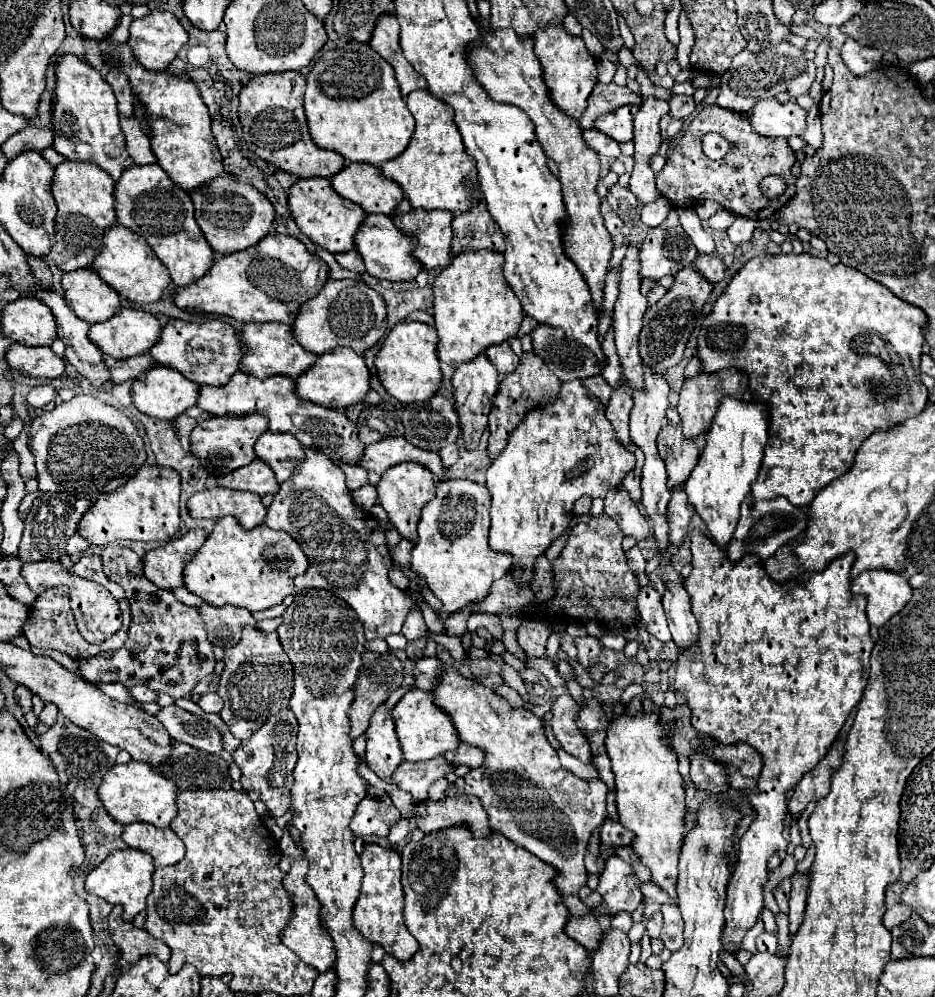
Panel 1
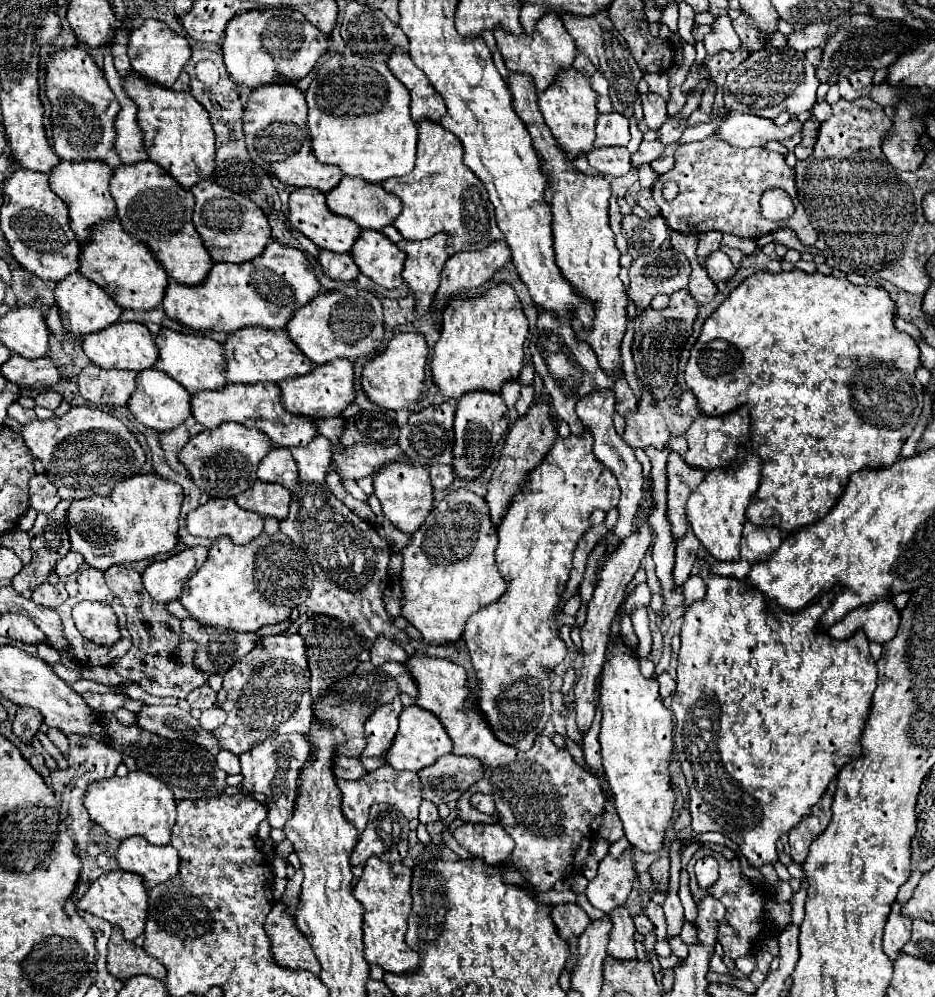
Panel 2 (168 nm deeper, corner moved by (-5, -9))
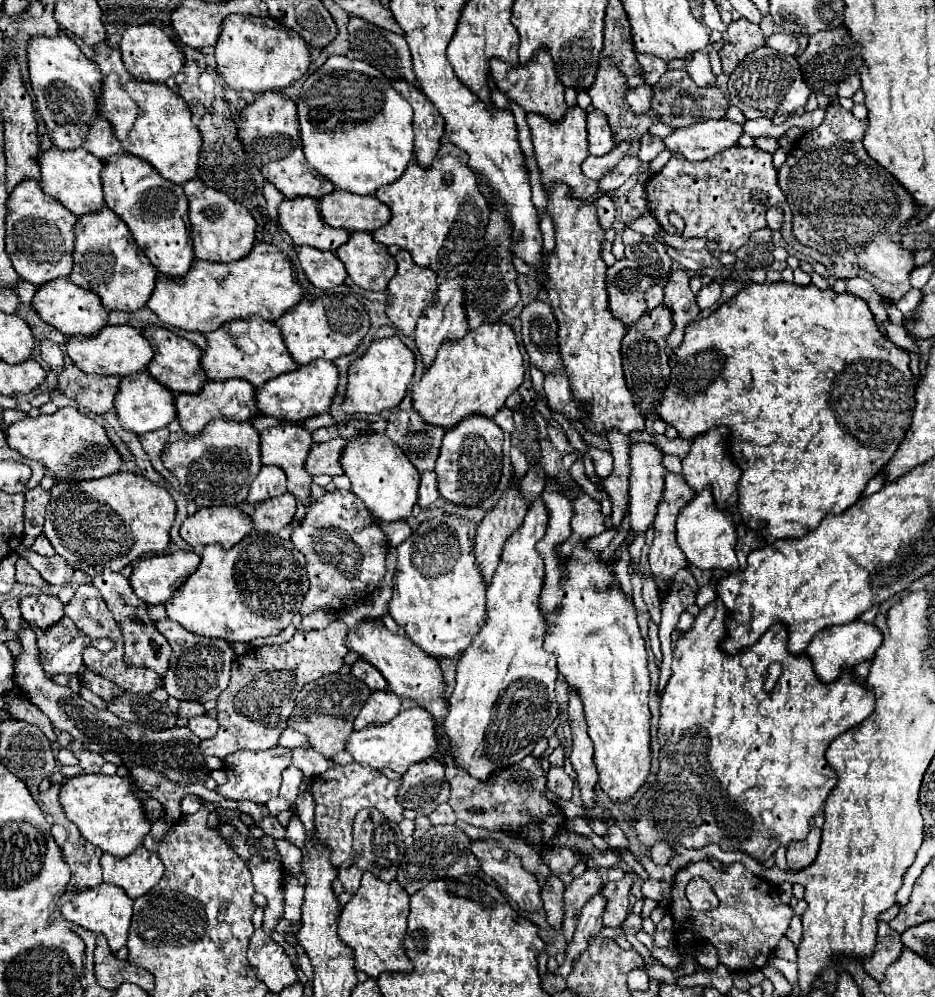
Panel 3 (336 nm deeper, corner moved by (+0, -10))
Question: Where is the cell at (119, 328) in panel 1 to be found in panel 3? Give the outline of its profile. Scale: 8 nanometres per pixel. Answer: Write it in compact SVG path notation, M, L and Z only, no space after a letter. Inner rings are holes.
M104 326L94 336L72 336L66 342L66 352L72 362L86 374L114 374L114 376L128 376L144 370L148 360L152 360L152 346L144 340L144 336L134 330L132 326Z

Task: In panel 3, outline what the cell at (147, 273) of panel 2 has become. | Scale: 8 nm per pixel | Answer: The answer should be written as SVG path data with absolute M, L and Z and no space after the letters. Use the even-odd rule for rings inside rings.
M104 206L98 212L80 216L74 226L74 236L76 246L70 280L86 290L96 292L108 310L136 312L144 308L156 282L156 268L136 246L128 226Z

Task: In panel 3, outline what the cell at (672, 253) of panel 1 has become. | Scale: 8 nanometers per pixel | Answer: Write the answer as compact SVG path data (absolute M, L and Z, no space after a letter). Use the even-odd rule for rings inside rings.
M622 258L622 260L616 260L612 266L608 266L608 270L606 270L606 288L608 288L608 308L610 308L610 312L612 312L612 316L614 318L618 318L624 326L630 326L632 322L636 322L644 312L646 312L646 300L644 300L644 292L646 292L646 288L650 286L650 284L664 284L664 280L668 278L668 276L664 276L664 278L652 278L652 274L650 274L652 270L650 268L640 268L636 262L632 262L632 260L628 260L628 258Z

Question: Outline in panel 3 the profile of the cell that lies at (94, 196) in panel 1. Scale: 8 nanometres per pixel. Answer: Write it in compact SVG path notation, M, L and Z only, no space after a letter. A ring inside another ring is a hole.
M52 146L44 152L40 152L36 162L40 166L40 186L42 186L42 190L48 196L62 202L74 216L82 216L82 214L100 210L104 206L102 182L100 182L100 172L102 172L104 162L100 158L96 158L94 154L90 154L88 150L84 150L84 148L60 150L60 148Z

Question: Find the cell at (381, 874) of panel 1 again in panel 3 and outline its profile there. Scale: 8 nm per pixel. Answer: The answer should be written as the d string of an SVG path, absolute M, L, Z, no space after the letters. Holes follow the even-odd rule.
M364 876L358 892L344 906L338 920L338 938L342 944L354 950L356 970L362 970L370 978L378 978L382 972L410 972L412 962L408 960L402 940L406 934L406 916L408 916L410 896L406 890L394 882L376 880L376 876Z

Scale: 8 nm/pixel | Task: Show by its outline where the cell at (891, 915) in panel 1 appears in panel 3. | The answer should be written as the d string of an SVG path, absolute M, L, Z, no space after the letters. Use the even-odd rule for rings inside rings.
M886 922L878 924L878 934L876 934L876 948L874 954L870 958L864 960L864 970L874 978L874 980L882 980L886 968L898 960L902 952L902 944L900 944L900 936L898 932L892 932L892 928Z

